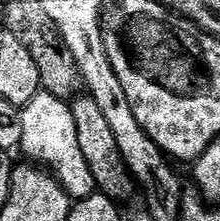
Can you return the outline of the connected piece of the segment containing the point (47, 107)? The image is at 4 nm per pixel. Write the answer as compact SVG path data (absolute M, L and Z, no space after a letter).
M40 92L37 97L20 110L22 123L22 145L20 150L28 160L47 168L58 180L72 200L87 199L96 192L92 170L82 156L74 128L70 104L53 94Z

